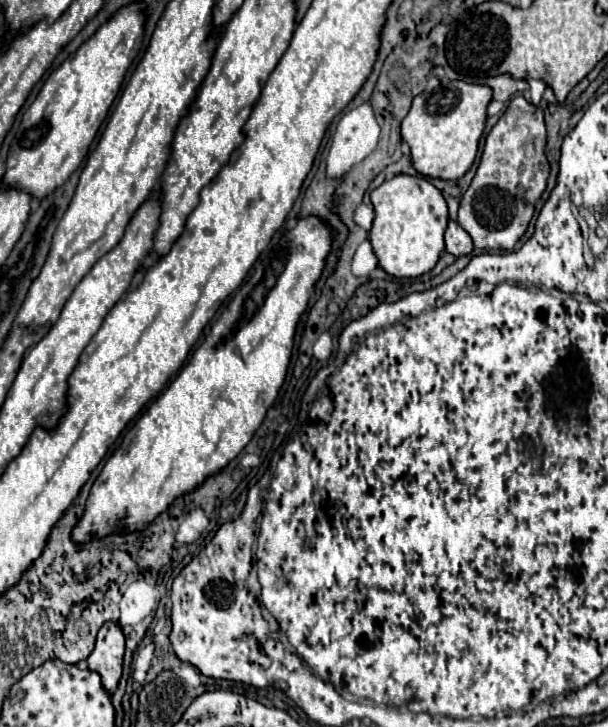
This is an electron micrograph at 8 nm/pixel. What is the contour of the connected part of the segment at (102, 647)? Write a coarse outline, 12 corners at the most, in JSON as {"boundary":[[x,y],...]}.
{"boundary":[[114,621],[100,627],[88,669],[100,673],[114,693],[122,677],[122,627]]}

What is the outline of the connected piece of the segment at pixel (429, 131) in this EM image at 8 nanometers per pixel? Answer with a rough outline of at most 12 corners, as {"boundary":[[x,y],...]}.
{"boundary":[[442,79],[402,121],[418,173],[460,179],[492,101]]}

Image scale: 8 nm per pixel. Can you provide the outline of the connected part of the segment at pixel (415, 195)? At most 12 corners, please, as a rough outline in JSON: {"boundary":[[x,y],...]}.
{"boundary":[[420,175],[374,189],[370,243],[394,277],[432,271],[448,205]]}

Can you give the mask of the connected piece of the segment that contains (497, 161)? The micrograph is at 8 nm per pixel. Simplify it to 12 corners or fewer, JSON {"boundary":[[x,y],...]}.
{"boundary":[[516,95],[458,221],[512,251],[548,177],[544,113]]}

